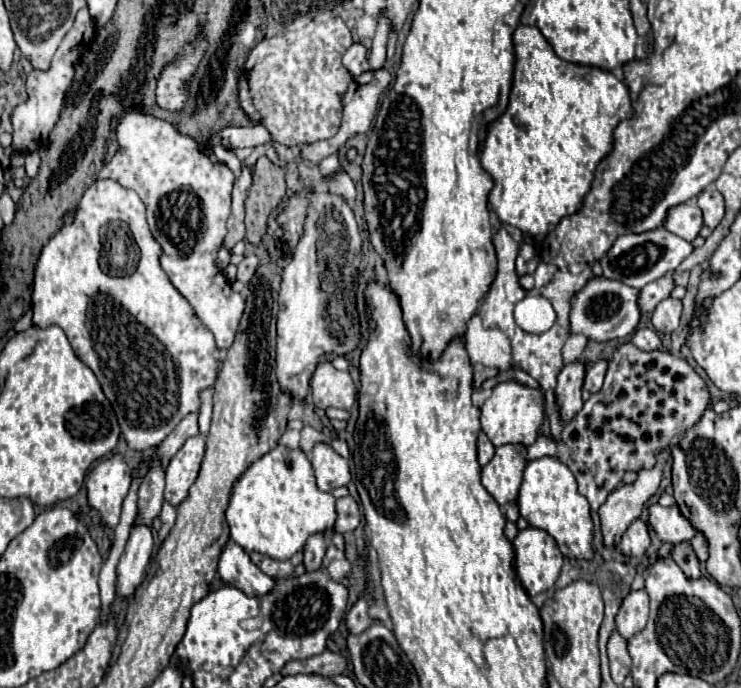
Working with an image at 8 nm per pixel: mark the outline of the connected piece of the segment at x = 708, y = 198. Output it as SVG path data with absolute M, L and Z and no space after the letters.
M703 191L699 197L697 197L697 205L701 207L703 211L703 223L709 227L709 229L715 229L719 225L719 221L723 219L725 215L725 201L723 201L723 195L719 191Z

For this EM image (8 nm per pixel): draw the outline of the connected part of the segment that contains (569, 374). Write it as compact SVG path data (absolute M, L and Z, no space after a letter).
M575 361L575 363L565 365L557 377L555 397L559 403L561 423L569 423L579 413L579 409L583 407L583 399L581 399L583 373L585 373L585 365Z

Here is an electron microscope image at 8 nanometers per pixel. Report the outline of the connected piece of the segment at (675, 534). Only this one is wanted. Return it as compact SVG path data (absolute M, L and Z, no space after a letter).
M659 503L649 507L649 525L653 527L653 531L657 533L657 537L661 541L669 541L669 543L679 543L679 541L687 541L693 539L693 535L697 533L691 523L679 513L679 507L661 507Z

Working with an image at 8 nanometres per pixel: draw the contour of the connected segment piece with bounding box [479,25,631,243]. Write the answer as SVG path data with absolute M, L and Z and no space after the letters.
M519 25L513 33L515 45L515 71L507 111L489 123L481 149L481 165L493 177L493 189L489 193L489 205L501 219L523 231L525 241L543 239L563 217L579 209L583 193L591 189L591 177L599 157L611 149L611 129L627 113L631 113L629 91L611 71L577 65L563 61L555 55L553 47L541 35L537 27Z

